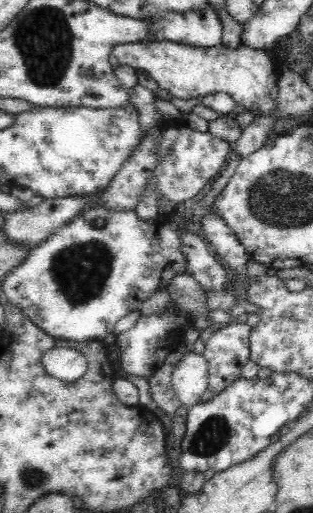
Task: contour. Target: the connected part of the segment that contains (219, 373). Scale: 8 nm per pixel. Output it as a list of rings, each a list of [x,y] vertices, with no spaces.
[[[234,321],[217,330],[205,342],[203,356],[209,365],[210,378],[208,389],[202,395],[202,403],[241,377],[242,367],[250,359],[252,328],[246,322]]]

